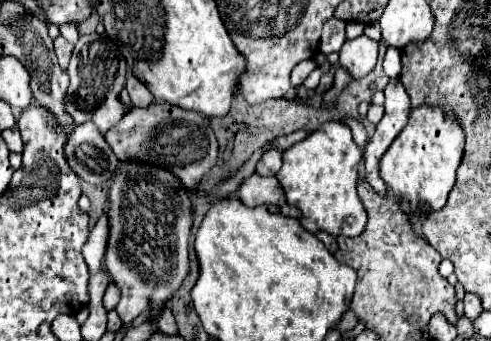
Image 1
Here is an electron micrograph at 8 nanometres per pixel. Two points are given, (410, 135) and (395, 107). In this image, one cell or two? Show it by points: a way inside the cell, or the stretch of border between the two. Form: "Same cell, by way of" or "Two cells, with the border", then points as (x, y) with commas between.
Two cells, with the border (390, 195), (390, 190), (379, 174), (379, 164), (388, 147), (390, 147), (394, 139), (400, 134), (400, 131), (408, 124), (410, 111), (413, 108)

